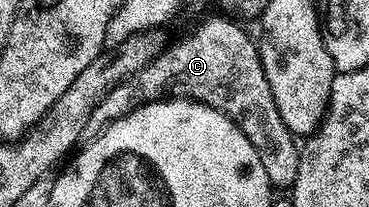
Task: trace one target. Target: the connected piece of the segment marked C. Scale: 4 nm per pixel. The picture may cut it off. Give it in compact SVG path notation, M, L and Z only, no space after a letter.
M206 16L186 37L178 39L174 45L169 45L165 50L158 52L152 61L148 61L142 69L135 71L126 81L120 81L91 111L91 119L87 119L87 127L83 127L85 141L94 141L113 121L123 119L131 111L139 107L149 105L152 101L164 101L166 99L188 99L198 101L231 119L251 139L251 147L259 151L259 160L263 163L263 171L267 171L267 179L278 190L288 190L295 183L299 175L299 159L301 151L298 138L283 123L279 115L279 107L275 107L275 95L271 95L271 83L267 83L267 75L263 71L259 45L253 41L233 21L225 17Z

